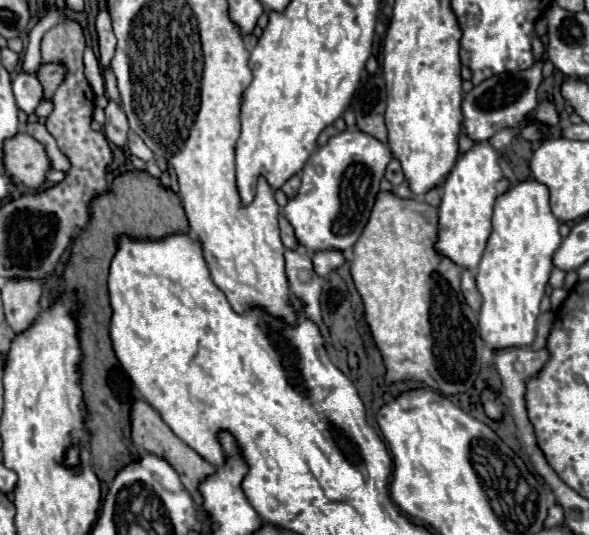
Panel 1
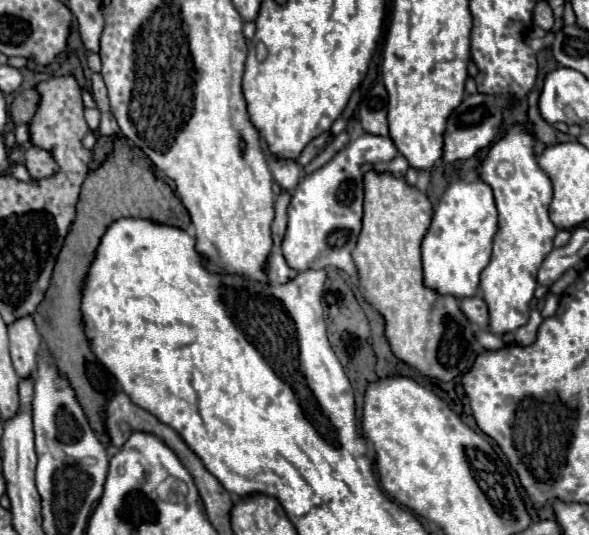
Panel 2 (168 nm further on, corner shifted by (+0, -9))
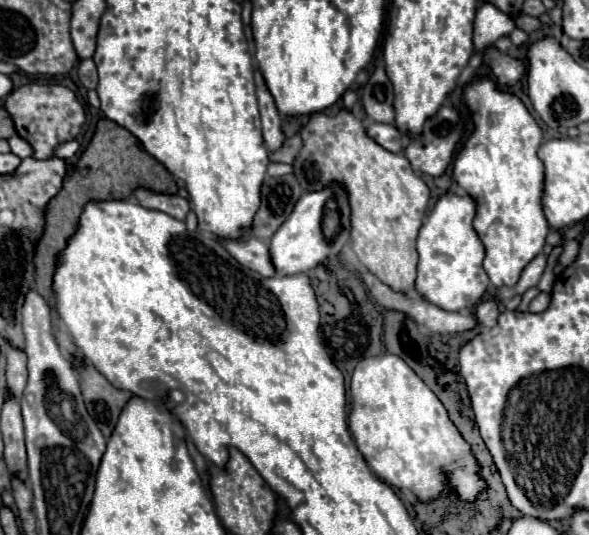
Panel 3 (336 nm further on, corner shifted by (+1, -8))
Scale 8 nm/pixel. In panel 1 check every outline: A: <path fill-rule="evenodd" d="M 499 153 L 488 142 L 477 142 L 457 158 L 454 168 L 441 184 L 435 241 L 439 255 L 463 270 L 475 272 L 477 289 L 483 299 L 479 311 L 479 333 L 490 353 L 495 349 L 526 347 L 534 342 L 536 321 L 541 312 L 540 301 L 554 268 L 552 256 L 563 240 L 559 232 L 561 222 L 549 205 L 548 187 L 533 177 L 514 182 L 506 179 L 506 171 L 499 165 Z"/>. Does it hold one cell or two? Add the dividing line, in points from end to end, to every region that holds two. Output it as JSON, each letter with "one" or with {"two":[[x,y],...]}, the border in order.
{"A":{"two":[[512,182],[495,199],[491,217],[492,229],[475,271]]}}

